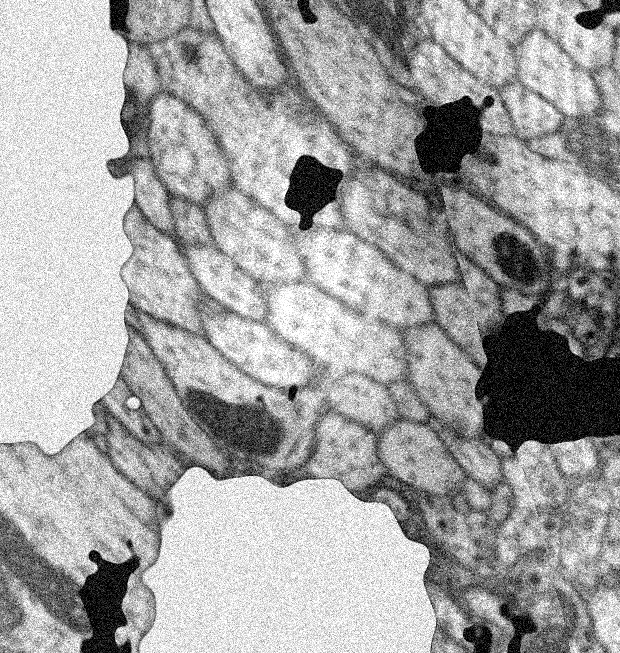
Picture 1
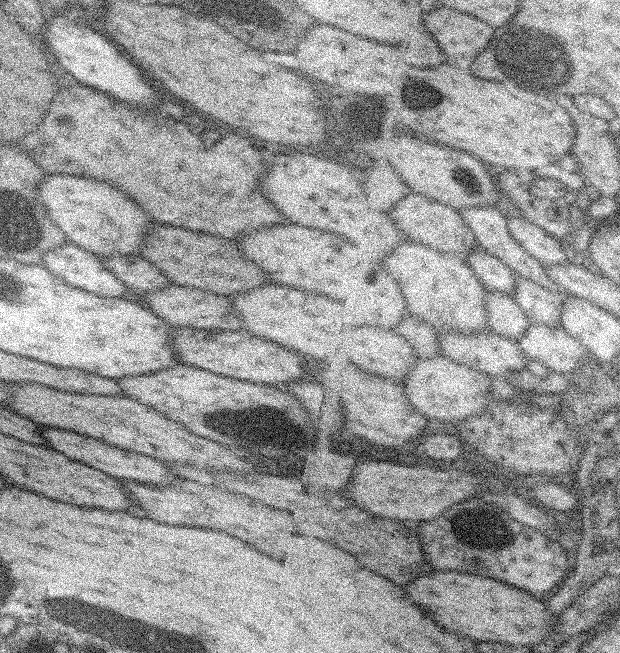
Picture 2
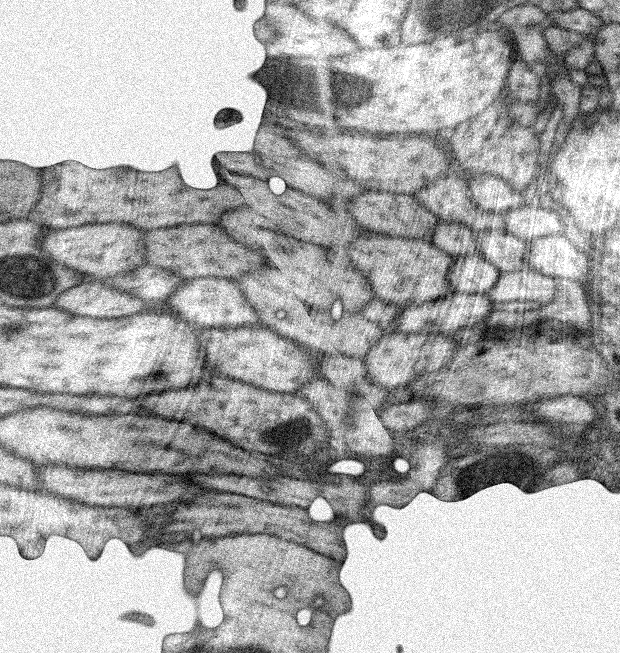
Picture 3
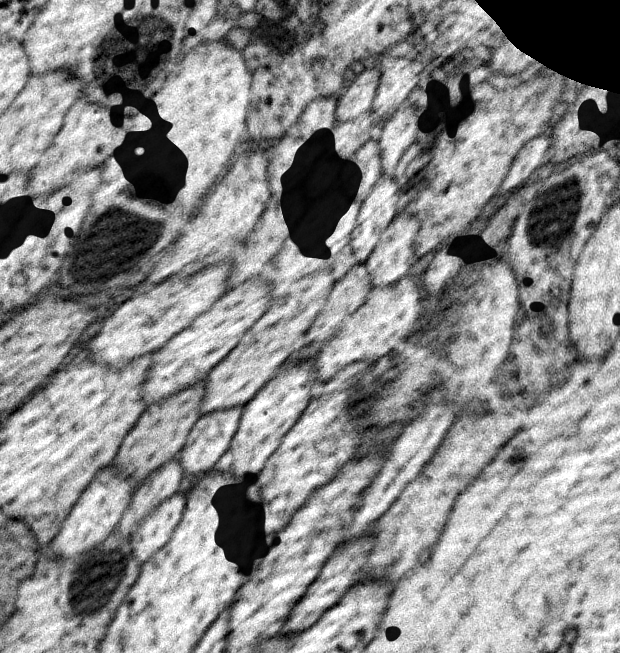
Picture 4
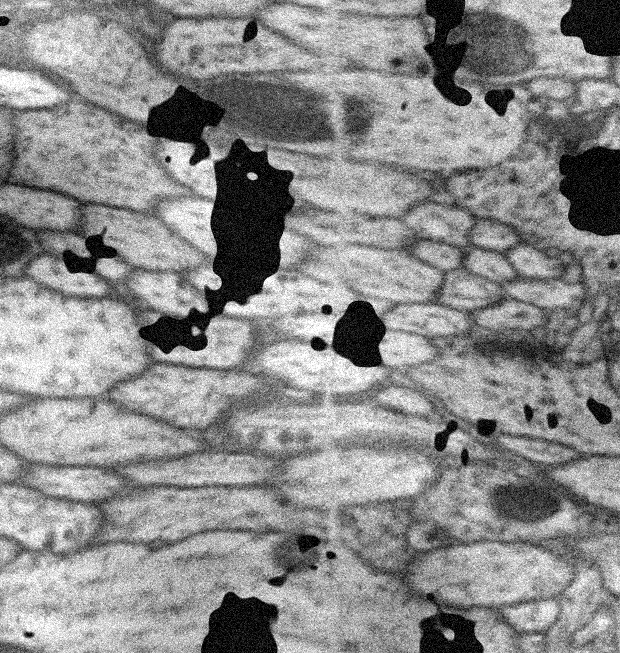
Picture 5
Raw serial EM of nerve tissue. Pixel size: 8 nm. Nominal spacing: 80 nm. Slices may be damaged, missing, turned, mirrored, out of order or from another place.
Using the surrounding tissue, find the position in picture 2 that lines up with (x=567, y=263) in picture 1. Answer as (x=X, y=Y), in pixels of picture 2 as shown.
(x=517, y=173)

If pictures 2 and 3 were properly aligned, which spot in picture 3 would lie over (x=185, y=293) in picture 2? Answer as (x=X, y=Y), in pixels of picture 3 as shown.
(x=210, y=287)

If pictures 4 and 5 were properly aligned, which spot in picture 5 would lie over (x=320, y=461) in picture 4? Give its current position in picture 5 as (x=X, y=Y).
(x=199, y=408)

